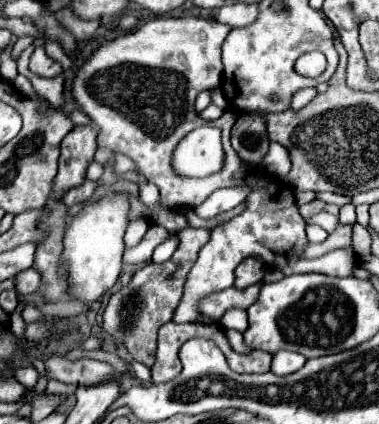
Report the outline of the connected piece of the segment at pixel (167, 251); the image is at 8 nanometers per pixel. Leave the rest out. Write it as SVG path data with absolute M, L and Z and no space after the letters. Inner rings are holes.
M170 236L166 242L162 242L162 244L154 250L152 260L154 260L154 262L164 262L164 260L168 260L168 258L174 254L176 248L178 248L178 238L176 238L176 236Z

